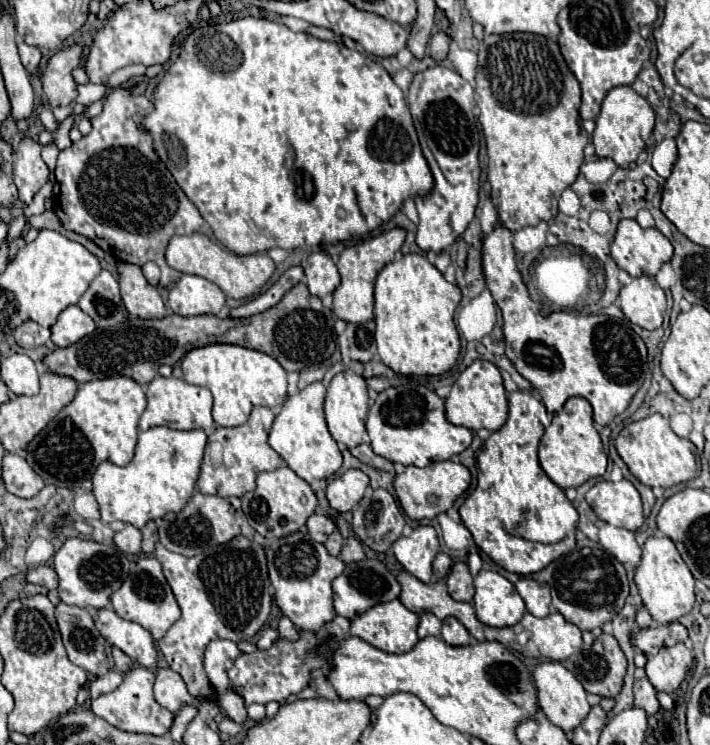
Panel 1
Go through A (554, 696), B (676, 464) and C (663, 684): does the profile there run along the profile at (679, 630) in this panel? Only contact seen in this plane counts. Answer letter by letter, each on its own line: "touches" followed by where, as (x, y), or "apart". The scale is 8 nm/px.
A: apart
B: apart
C: touches (663, 647)

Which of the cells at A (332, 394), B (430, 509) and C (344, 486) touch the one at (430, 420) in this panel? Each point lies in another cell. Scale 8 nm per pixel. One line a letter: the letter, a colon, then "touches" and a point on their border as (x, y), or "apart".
A: touches (365, 420)
B: touches (428, 464)
C: apart

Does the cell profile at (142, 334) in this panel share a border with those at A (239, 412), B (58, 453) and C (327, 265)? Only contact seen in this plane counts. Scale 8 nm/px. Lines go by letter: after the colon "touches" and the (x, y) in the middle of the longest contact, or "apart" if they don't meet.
A: touches (240, 346)
B: touches (114, 376)
C: touches (316, 295)

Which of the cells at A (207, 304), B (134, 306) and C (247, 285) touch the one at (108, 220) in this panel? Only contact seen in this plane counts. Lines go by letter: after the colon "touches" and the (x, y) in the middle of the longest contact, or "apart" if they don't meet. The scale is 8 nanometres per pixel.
A: touches (174, 282)
B: touches (129, 262)
C: touches (167, 245)

